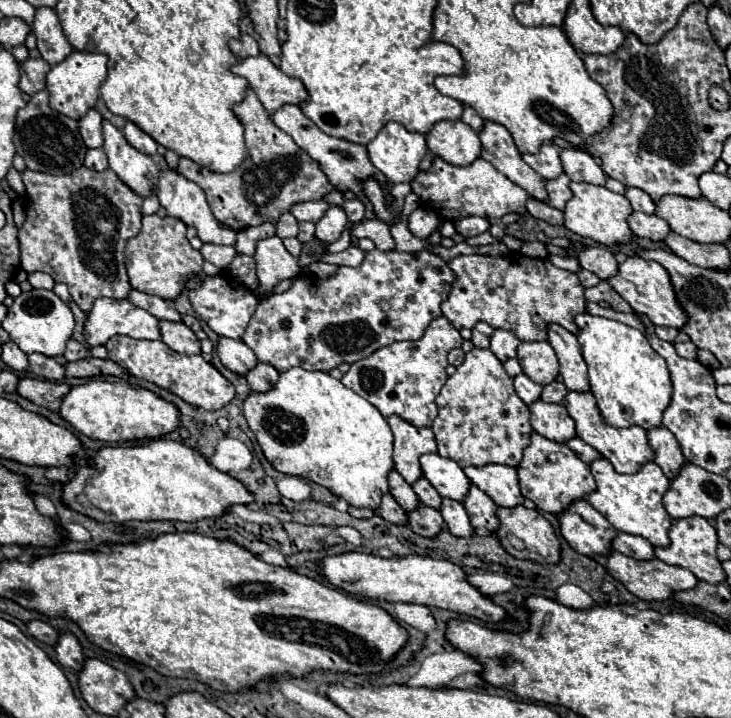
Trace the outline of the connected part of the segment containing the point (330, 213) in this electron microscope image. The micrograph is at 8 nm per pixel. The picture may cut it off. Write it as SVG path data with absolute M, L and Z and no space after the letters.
M330 206L326 210L326 214L316 222L316 238L320 238L322 242L334 242L340 238L344 226L346 226L348 218L344 214L344 210L340 206Z

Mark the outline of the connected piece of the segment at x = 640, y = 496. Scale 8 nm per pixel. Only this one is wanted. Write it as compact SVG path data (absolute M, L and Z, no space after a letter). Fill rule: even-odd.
M596 458L592 464L592 474L596 478L596 490L586 496L592 508L596 508L618 532L636 534L652 542L652 546L668 546L668 530L672 518L662 506L662 496L670 486L662 468L654 462L640 466L636 474L618 474L606 458Z

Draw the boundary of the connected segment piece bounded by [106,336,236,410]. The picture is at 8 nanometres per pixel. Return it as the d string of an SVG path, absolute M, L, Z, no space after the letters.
M114 336L106 342L108 358L120 364L128 374L154 382L160 388L172 390L182 400L204 410L220 410L234 398L234 386L200 354L188 356L170 350L162 340L134 340L128 336Z

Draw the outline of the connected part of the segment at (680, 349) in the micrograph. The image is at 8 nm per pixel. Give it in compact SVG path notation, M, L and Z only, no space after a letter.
M676 342L674 348L676 348L676 352L678 352L682 358L698 360L698 348L696 348L694 342Z

